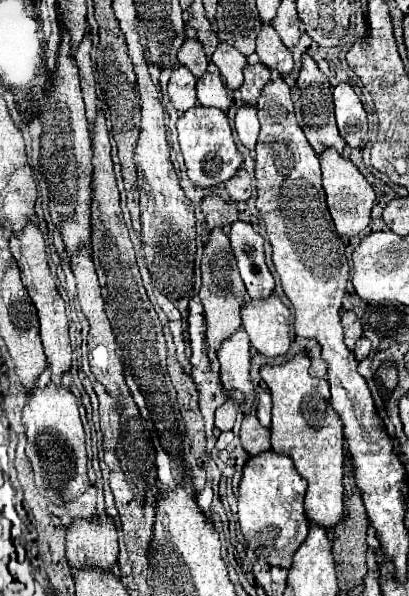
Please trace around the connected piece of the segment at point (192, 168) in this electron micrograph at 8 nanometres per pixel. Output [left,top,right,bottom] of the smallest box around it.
[177,106,243,188]

